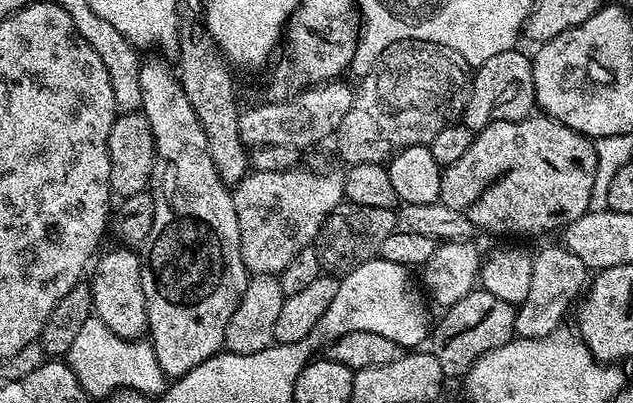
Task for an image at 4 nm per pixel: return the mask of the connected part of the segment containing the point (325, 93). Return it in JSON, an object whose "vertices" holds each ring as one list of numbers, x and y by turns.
{"vertices":[[331,80,325,84,307,86,281,100,263,101,263,106,243,109,238,115,240,140,243,146,253,148,264,144,288,144,299,152,305,146,314,146,325,138,333,139,338,133,340,120,344,120,348,108,352,108,356,90,346,80]]}

